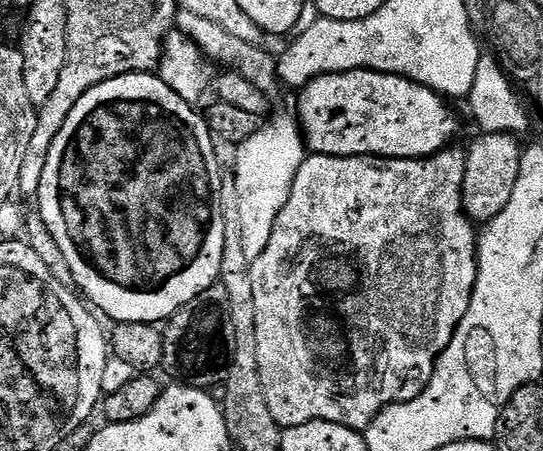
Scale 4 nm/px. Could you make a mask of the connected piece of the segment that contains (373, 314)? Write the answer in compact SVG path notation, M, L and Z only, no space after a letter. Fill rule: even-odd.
M450 145L444 151L430 155L424 159L384 159L378 155L314 155L310 154L299 165L299 173L295 173L295 185L291 185L291 197L287 197L287 205L275 217L275 229L271 229L271 241L267 241L267 249L252 260L251 286L255 289L255 341L259 341L259 381L263 381L263 393L267 397L267 409L271 409L271 417L282 429L295 425L307 425L311 421L327 421L335 425L350 427L352 431L364 432L371 421L385 407L393 403L406 403L423 393L423 389L431 381L437 368L437 358L451 345L451 337L455 329L467 317L467 309L471 305L471 297L477 280L477 245L479 231L473 220L465 216L463 209L463 177L465 176L465 151Z

